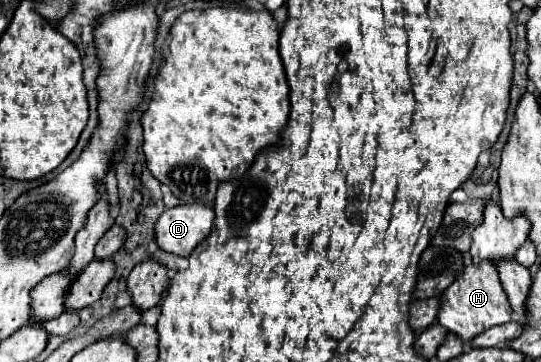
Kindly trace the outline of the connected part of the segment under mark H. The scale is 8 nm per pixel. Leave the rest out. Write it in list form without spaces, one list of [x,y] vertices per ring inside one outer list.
[[[469,263],[461,269],[461,275],[447,287],[447,291],[441,293],[441,305],[437,313],[437,321],[447,329],[457,333],[461,339],[473,339],[481,331],[503,325],[511,321],[513,309],[509,307],[509,299],[505,295],[505,289],[501,287],[501,279],[497,275],[497,269],[493,263],[481,263],[481,267]]]

